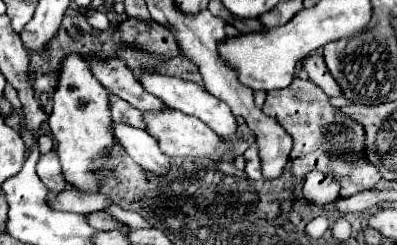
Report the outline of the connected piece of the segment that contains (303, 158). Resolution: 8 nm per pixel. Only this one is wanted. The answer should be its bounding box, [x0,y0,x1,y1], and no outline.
[263,79,381,197]

